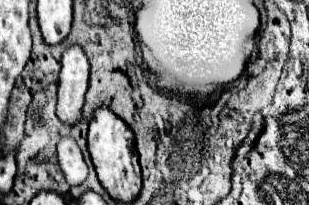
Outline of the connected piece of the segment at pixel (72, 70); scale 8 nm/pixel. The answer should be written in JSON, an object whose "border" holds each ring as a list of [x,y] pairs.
{"border":[[[72,44],[62,54],[62,70],[58,80],[58,116],[64,124],[76,124],[82,118],[84,94],[88,90],[90,62],[86,52]]]}

